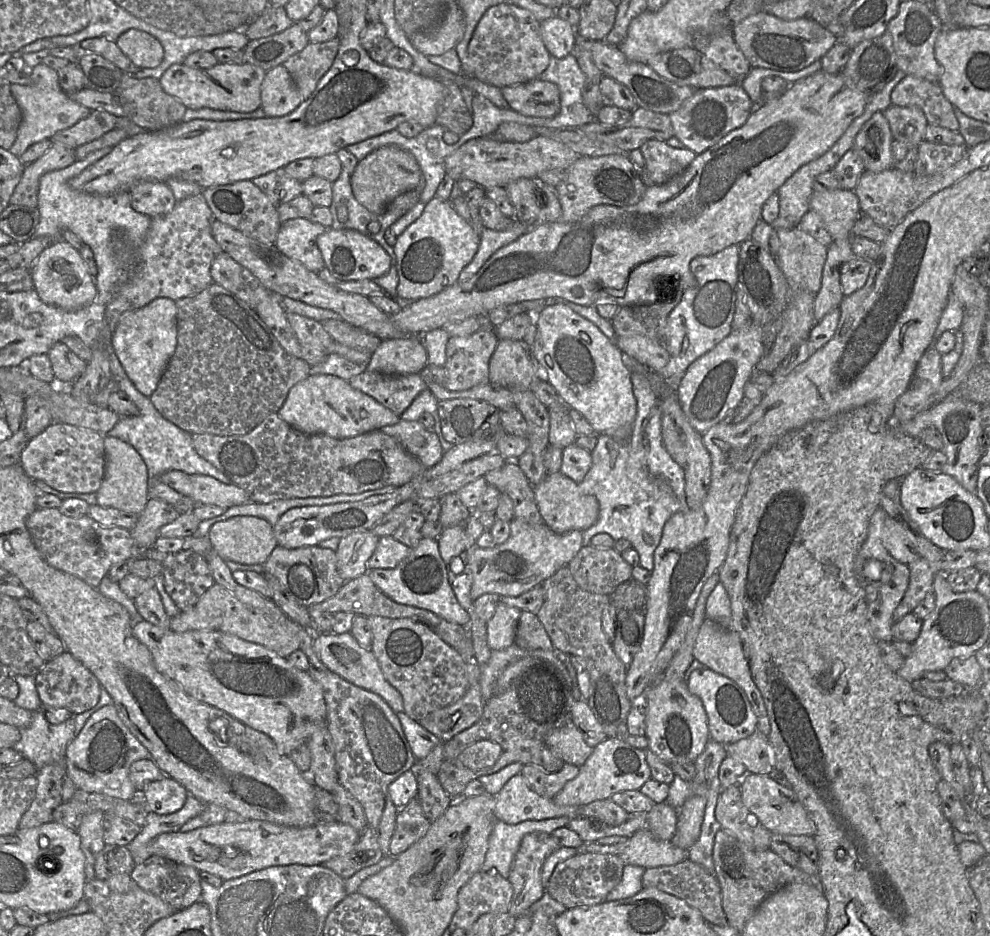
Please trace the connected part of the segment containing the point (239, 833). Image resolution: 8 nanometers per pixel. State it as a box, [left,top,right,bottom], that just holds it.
[151,820,360,881]

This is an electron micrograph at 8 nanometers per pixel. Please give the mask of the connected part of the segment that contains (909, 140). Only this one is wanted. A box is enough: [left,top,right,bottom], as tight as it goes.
[883,105,928,146]

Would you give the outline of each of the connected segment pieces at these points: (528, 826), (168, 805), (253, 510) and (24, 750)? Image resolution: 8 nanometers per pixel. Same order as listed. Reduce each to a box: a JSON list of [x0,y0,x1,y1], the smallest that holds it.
[[480,816,568,878],[140,777,189,815],[193,486,397,537],[12,710,75,769]]

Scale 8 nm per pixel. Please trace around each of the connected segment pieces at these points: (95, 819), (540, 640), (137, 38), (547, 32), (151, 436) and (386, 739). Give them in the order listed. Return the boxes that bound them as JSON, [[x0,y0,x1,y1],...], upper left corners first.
[[78,810,106,882],[514,611,555,650],[116,29,164,69],[540,15,576,58],[104,343,232,497],[203,550,417,855]]

